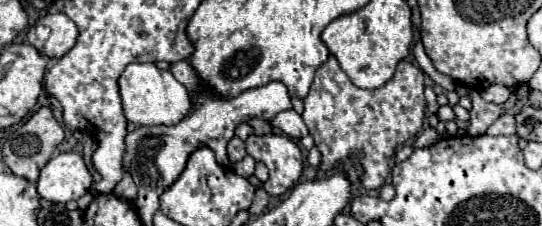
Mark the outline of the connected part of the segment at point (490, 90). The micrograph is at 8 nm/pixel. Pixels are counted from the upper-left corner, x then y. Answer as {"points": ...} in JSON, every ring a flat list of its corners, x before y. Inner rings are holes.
{"points":[[492,84,492,86,488,86,488,88,482,92,482,98,488,100,488,102,494,102,494,104,504,104,504,102,508,100,510,92,512,92,512,90,506,88,506,86]]}

